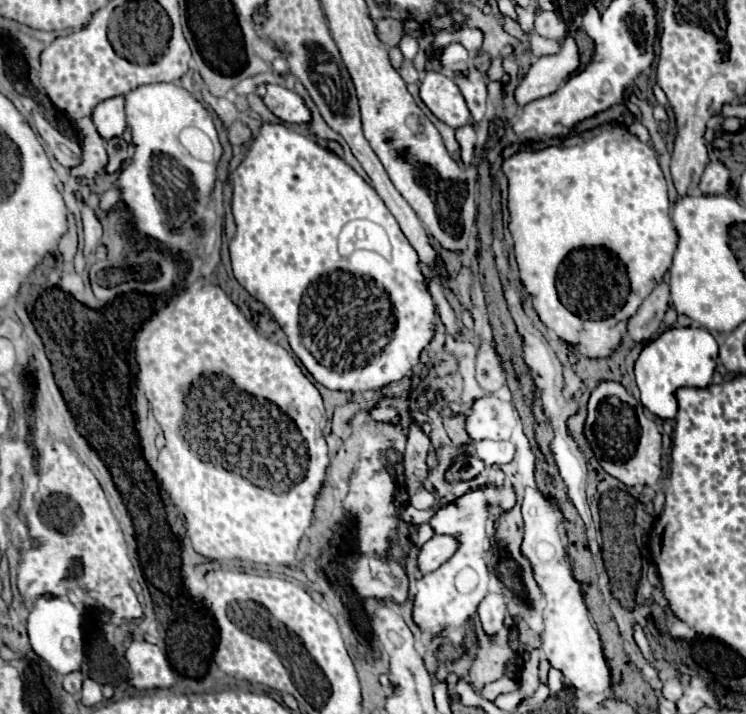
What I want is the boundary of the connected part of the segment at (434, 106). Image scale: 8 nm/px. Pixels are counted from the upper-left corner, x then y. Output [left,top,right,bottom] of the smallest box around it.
[420,71,470,129]

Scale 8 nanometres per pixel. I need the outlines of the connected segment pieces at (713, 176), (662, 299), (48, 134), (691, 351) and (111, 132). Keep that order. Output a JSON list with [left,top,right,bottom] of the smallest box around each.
[[698,163,728,195],[628,281,670,343],[34,115,82,169],[636,327,718,419],[92,97,126,139]]

